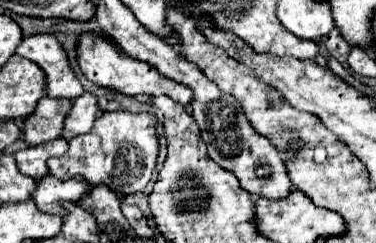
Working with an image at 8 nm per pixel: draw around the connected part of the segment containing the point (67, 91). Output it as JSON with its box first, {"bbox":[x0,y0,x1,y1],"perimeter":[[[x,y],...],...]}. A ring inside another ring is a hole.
{"bbox":[17,33,85,99],"perimeter":[[[39,33],[25,37],[23,43],[17,47],[17,55],[37,63],[45,71],[49,97],[77,99],[85,91],[75,73],[71,71],[67,55],[59,41],[55,39],[55,35]]]}

